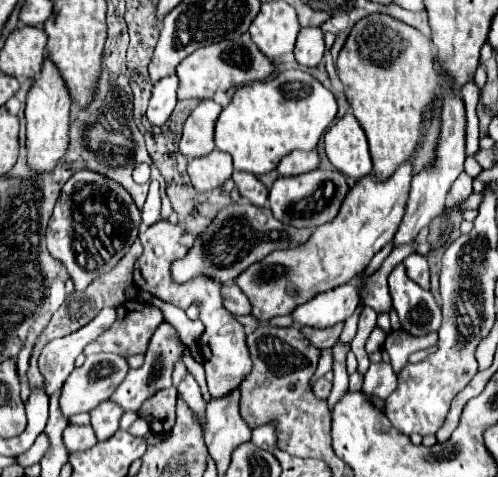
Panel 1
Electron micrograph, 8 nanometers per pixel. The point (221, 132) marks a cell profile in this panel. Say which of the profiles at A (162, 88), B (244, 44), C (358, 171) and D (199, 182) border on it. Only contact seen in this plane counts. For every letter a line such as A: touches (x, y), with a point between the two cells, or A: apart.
A: apart
B: touches (254, 81)
C: touches (329, 127)
D: touches (229, 154)

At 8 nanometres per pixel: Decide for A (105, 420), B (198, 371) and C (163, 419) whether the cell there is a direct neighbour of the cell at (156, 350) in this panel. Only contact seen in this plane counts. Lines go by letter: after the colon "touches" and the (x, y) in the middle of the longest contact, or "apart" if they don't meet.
A: touches (117, 403)
B: touches (182, 352)
C: touches (152, 396)

